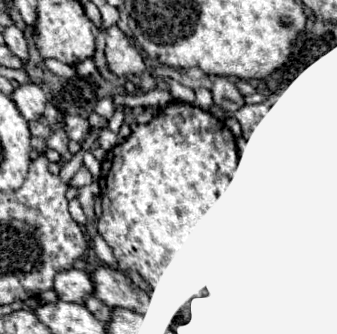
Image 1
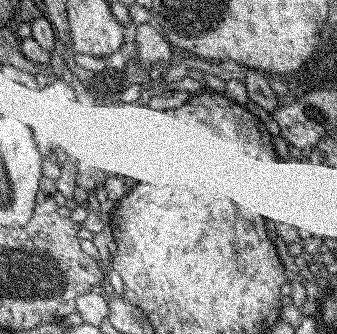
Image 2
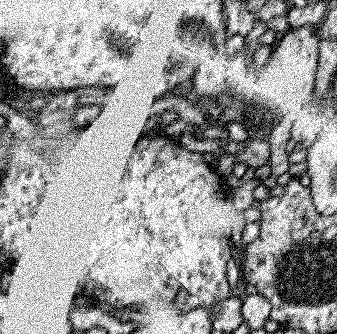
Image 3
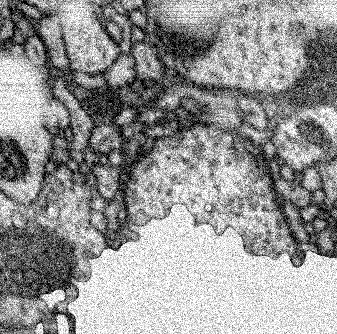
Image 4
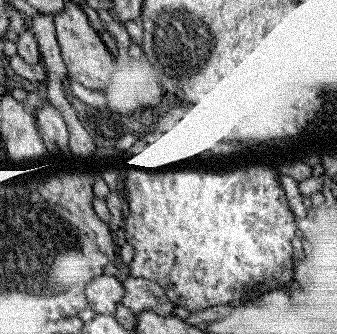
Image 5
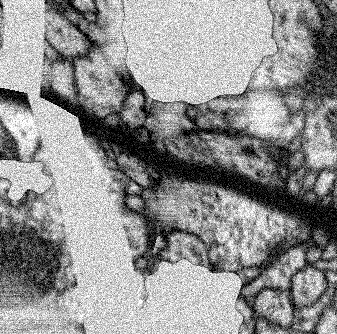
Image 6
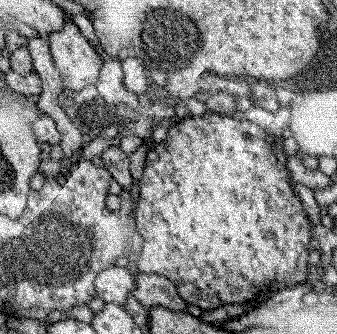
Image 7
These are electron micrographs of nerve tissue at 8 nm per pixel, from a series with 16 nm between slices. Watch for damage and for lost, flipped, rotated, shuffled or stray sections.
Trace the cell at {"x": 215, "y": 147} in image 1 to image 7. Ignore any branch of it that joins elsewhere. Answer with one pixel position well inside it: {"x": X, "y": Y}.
{"x": 219, "y": 216}

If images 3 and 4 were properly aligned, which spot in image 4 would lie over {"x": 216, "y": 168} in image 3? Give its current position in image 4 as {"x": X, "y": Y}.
{"x": 138, "y": 155}

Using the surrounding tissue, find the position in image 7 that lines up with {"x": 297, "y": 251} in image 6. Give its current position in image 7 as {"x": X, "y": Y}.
{"x": 292, "y": 293}

